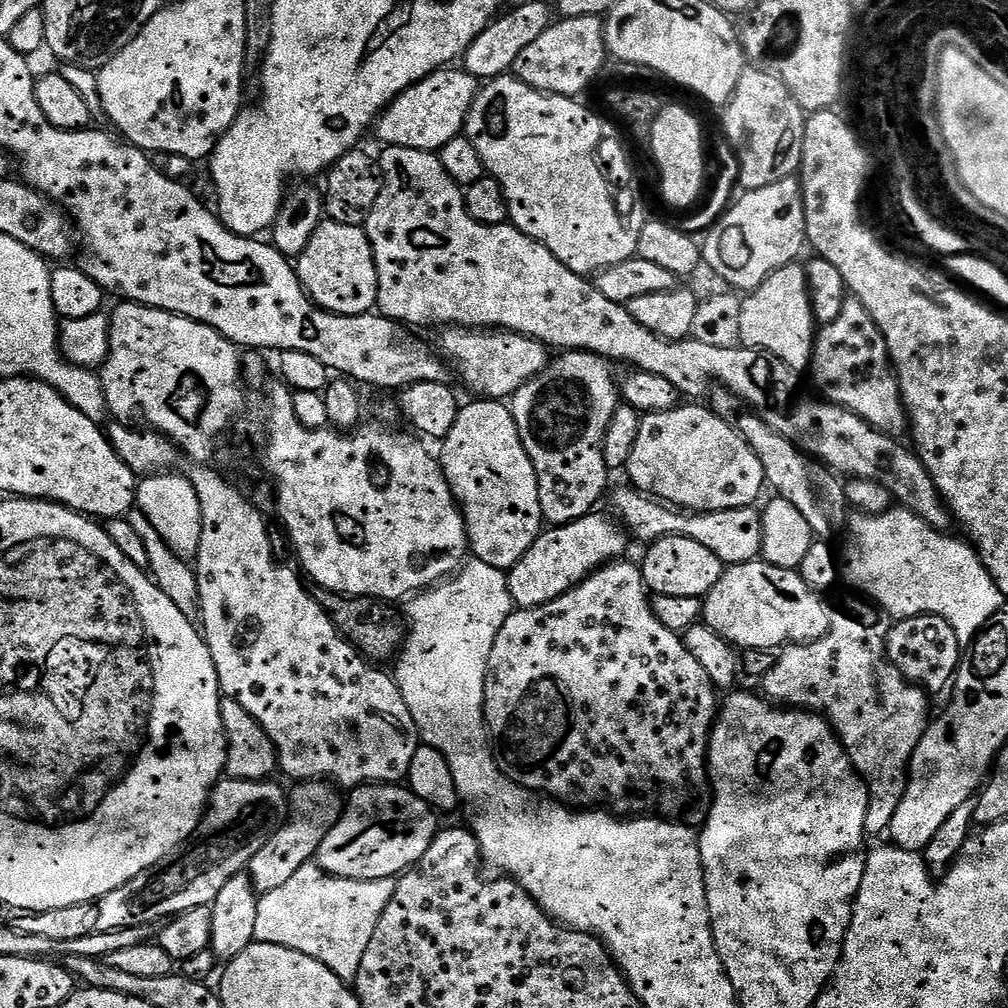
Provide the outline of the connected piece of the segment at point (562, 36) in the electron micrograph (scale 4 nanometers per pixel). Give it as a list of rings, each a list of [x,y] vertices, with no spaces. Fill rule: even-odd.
[[[587,16],[586,18],[560,18],[548,27],[542,38],[530,42],[522,54],[514,62],[511,75],[516,79],[526,82],[539,92],[549,92],[551,96],[583,97],[583,92],[592,84],[592,79],[604,68],[604,59],[609,59],[608,41],[606,39],[606,24],[601,17]]]

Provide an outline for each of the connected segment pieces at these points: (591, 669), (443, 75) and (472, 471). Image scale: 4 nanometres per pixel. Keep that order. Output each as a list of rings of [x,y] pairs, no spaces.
[[[613,562],[605,564],[600,571],[594,573],[584,580],[577,588],[571,588],[566,594],[562,594],[554,602],[546,602],[537,608],[522,608],[514,610],[506,618],[502,630],[498,630],[498,638],[494,638],[494,650],[490,650],[490,662],[488,663],[488,673],[486,674],[486,686],[484,687],[484,718],[488,734],[491,736],[491,746],[495,749],[496,760],[508,777],[521,788],[527,788],[529,792],[539,792],[545,796],[553,797],[569,806],[603,806],[608,810],[615,810],[620,814],[627,814],[632,818],[663,818],[665,820],[674,820],[681,824],[689,826],[703,825],[708,818],[709,805],[706,801],[710,796],[710,773],[708,771],[708,737],[712,734],[712,726],[716,722],[718,715],[718,689],[712,683],[710,674],[702,670],[698,658],[690,654],[690,650],[684,645],[683,639],[677,633],[666,630],[662,622],[654,614],[652,609],[652,600],[648,587],[644,585],[644,574],[639,567],[625,562]]]
[[[463,67],[442,68],[407,88],[393,104],[388,105],[375,121],[374,132],[380,135],[384,146],[439,153],[446,142],[465,131],[468,115],[481,87],[481,81],[465,72]]]
[[[487,398],[473,399],[473,404],[465,403],[458,419],[450,429],[450,434],[442,442],[444,448],[438,452],[438,463],[448,479],[450,490],[456,496],[456,503],[464,513],[468,526],[468,547],[475,559],[486,562],[486,566],[513,568],[530,550],[530,546],[540,536],[546,521],[542,514],[542,502],[538,498],[538,478],[526,446],[518,436],[518,426],[512,417],[512,409],[507,403]]]

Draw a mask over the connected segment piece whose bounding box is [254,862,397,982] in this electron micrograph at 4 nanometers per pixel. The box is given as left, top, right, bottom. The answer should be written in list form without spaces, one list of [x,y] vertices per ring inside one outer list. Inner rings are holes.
[[[309,862],[302,866],[302,870],[297,870],[284,885],[260,896],[258,918],[254,925],[255,943],[298,950],[298,954],[306,954],[322,962],[322,966],[330,969],[338,979],[355,982],[358,978],[358,966],[362,966],[362,954],[366,954],[366,946],[370,946],[370,938],[374,938],[374,930],[378,930],[378,918],[382,918],[382,910],[386,910],[386,906],[390,906],[390,898],[394,898],[396,883],[393,878],[338,878],[324,872],[319,863]]]

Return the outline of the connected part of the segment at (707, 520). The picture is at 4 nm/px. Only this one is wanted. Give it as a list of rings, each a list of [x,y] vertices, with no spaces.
[[[625,486],[625,488],[618,489],[616,493],[614,492],[611,493],[611,496],[613,495],[612,504],[616,507],[617,513],[615,512],[615,515],[619,517],[625,529],[635,539],[637,536],[638,539],[644,540],[643,542],[651,542],[653,540],[660,540],[664,536],[694,538],[694,542],[702,542],[702,546],[706,546],[706,550],[714,550],[714,554],[718,554],[718,558],[725,566],[729,564],[749,563],[761,555],[760,547],[762,546],[764,517],[755,507],[718,510],[717,512],[686,512],[677,510],[649,496],[648,493],[640,492],[631,486]]]

